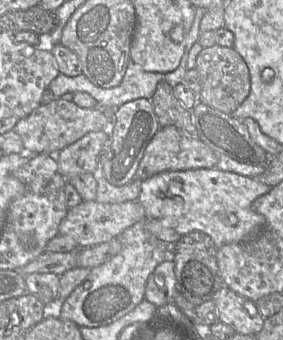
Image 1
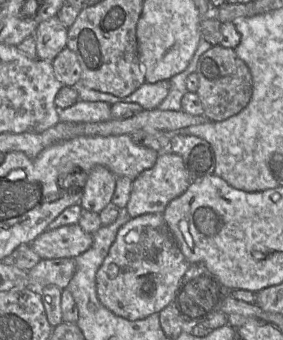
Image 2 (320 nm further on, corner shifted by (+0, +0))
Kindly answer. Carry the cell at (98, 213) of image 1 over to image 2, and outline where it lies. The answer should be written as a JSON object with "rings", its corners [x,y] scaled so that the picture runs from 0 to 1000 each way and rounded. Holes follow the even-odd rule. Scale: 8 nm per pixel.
{"rings":[[[251,659],[159,679],[106,715],[106,726],[145,762],[205,762],[265,759],[307,738],[325,718],[325,688],[300,682],[279,659]]]}

